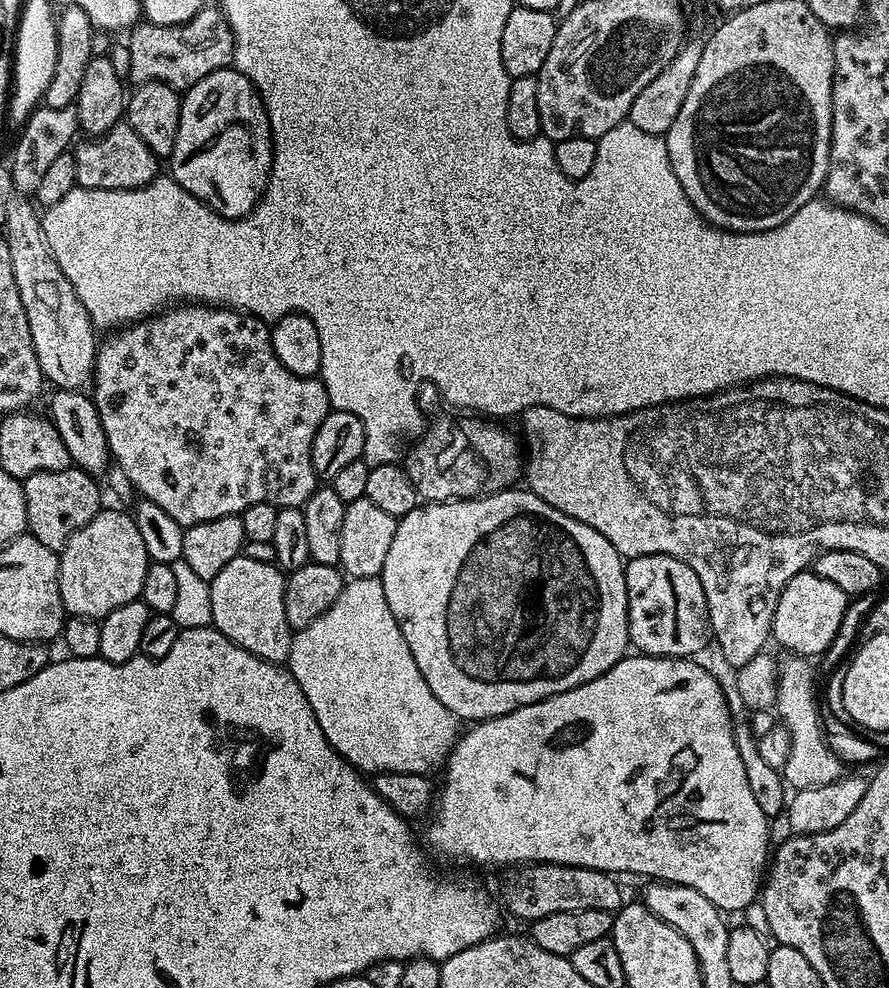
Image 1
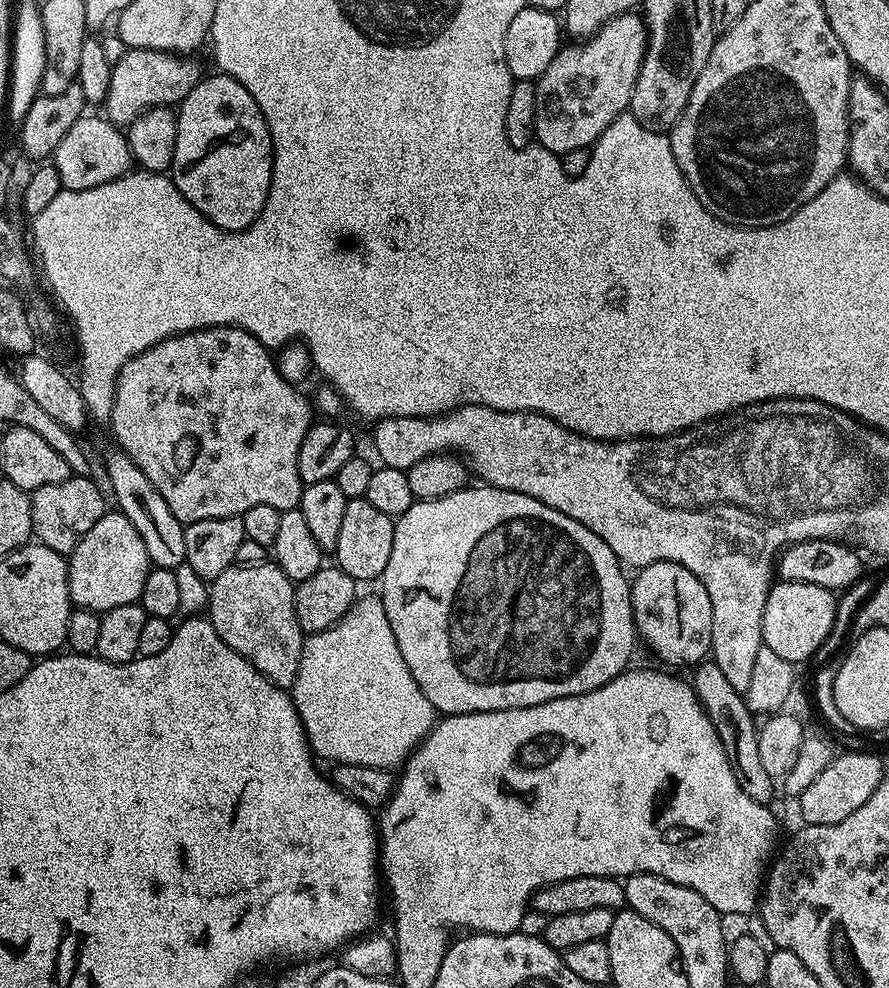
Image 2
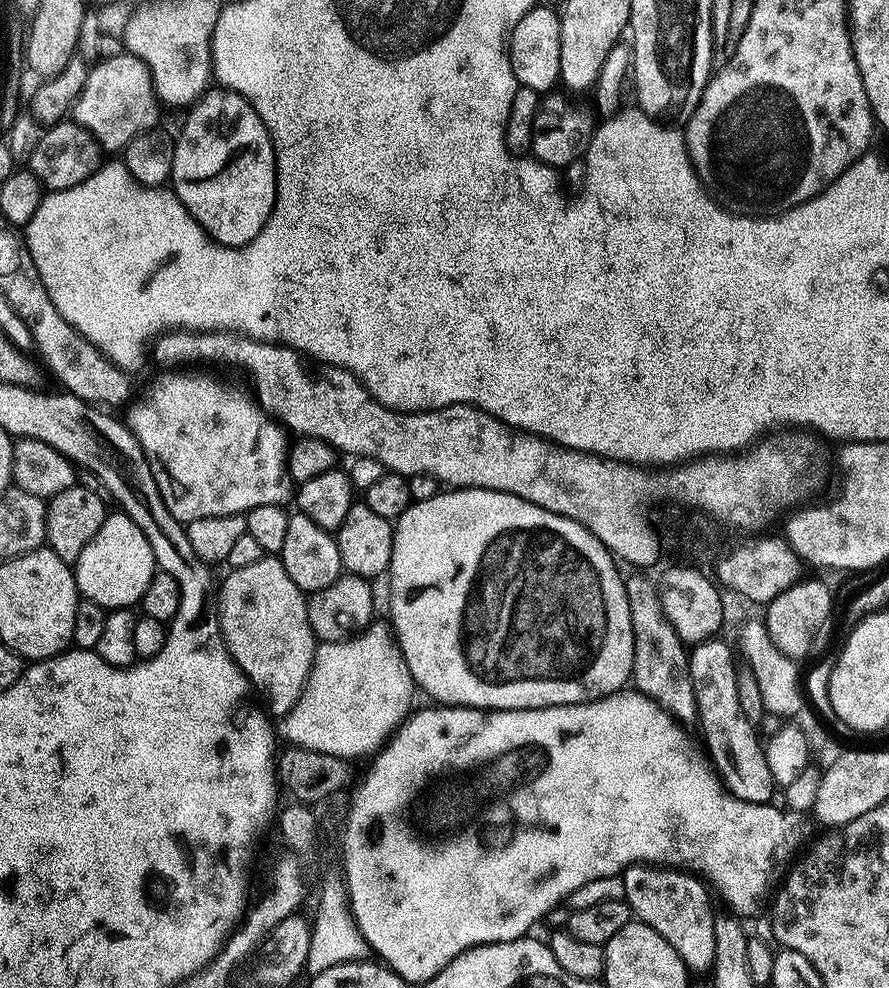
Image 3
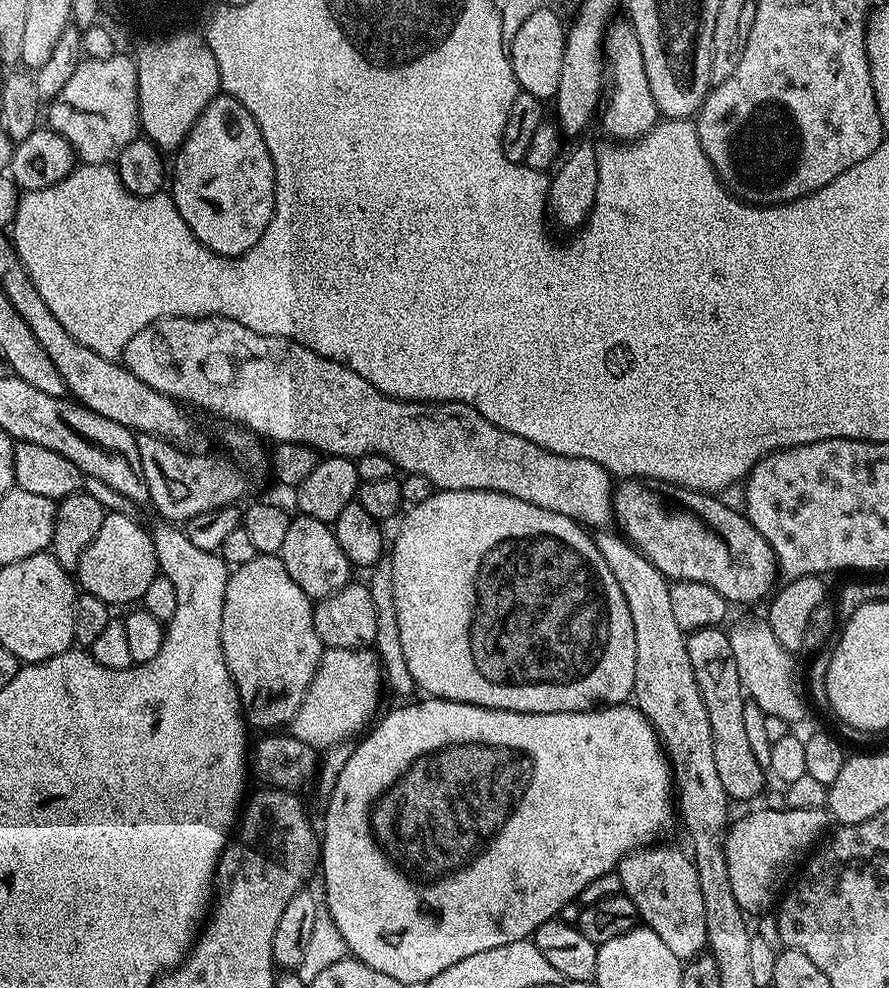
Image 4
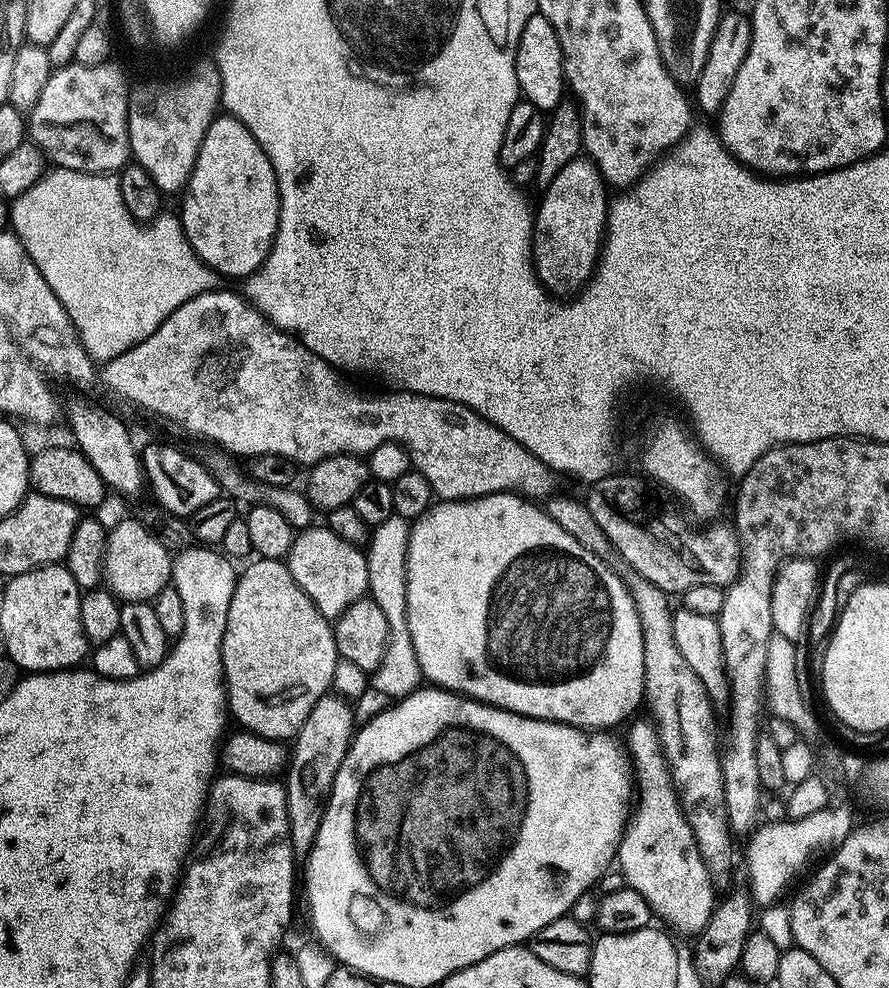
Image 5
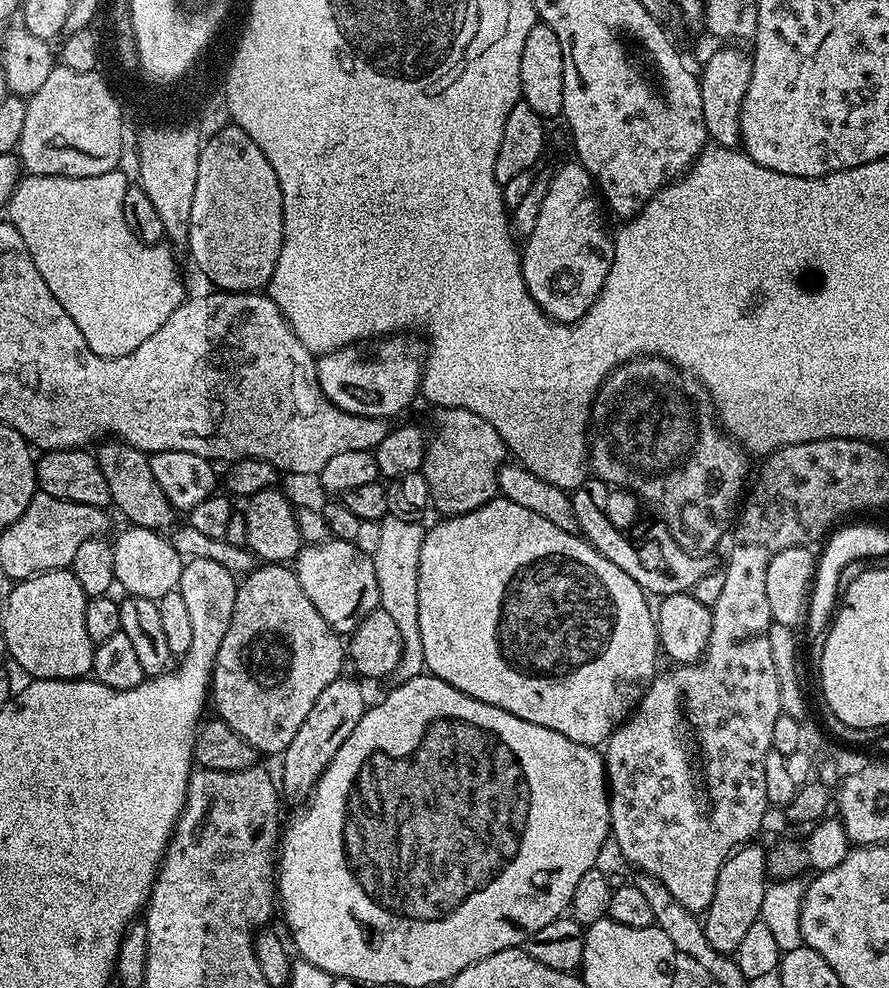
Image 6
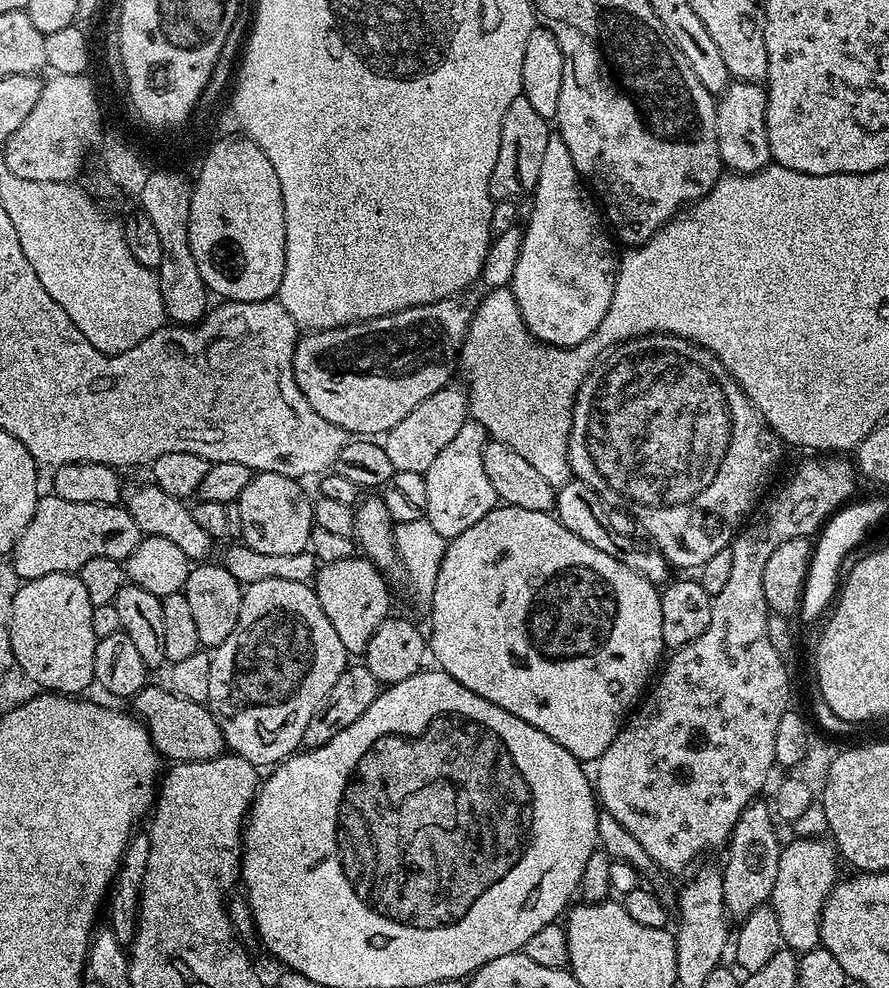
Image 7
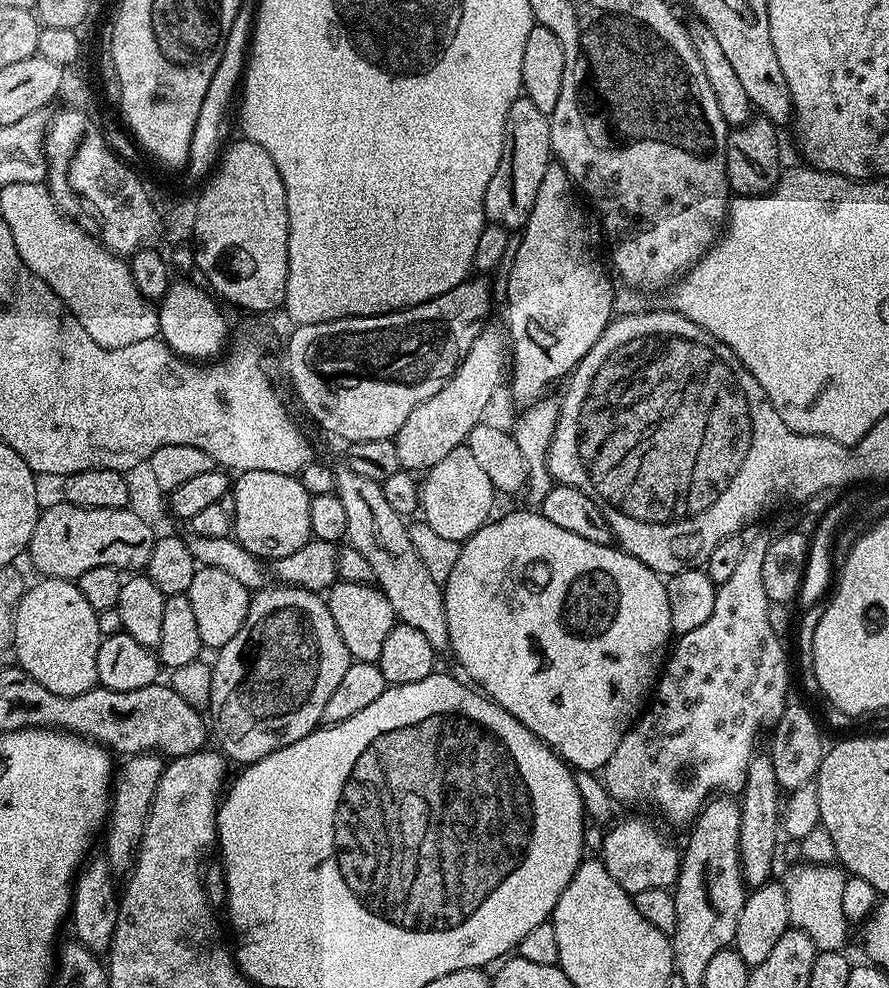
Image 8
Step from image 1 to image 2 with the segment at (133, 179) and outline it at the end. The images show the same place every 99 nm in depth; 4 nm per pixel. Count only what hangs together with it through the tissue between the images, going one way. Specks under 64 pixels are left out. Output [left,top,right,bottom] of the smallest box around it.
[50,116,134,191]

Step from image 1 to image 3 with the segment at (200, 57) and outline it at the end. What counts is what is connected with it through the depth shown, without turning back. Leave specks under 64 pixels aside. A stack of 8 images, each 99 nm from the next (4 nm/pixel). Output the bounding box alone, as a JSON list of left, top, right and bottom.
[74,54,161,153]

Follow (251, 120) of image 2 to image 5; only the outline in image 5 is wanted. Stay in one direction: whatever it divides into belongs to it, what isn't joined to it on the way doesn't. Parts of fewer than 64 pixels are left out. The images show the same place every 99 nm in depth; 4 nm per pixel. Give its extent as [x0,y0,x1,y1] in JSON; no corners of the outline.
[178,114,280,278]

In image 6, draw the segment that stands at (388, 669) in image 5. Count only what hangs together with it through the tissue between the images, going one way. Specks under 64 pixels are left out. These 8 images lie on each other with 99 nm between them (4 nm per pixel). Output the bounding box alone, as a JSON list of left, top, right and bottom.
[370,515,426,682]

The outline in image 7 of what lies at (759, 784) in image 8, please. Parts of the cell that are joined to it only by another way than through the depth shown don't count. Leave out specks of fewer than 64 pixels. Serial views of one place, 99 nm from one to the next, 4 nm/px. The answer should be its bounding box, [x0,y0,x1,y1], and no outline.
[722,802,781,921]

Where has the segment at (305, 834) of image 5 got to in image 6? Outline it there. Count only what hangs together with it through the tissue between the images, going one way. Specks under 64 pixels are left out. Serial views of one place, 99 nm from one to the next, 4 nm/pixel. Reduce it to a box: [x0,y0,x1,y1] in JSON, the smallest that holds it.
[280,676,368,804]

